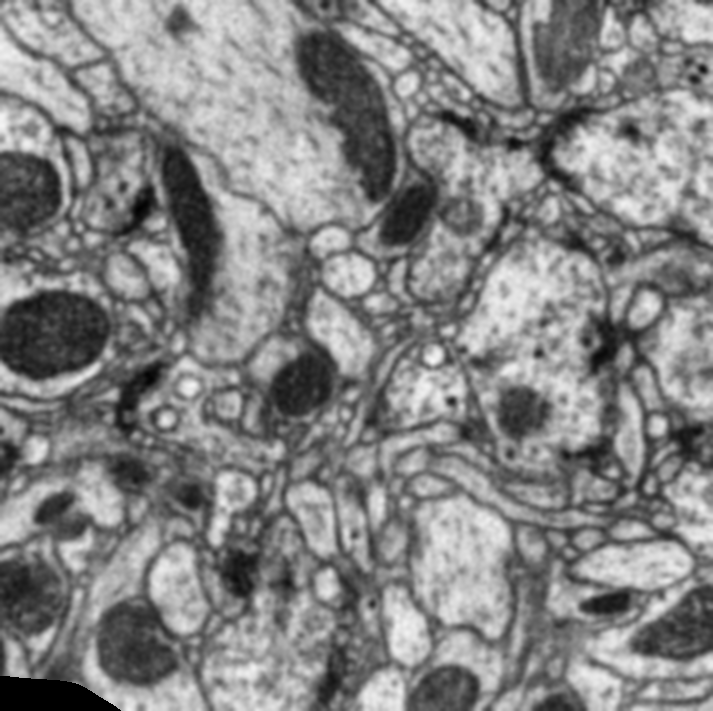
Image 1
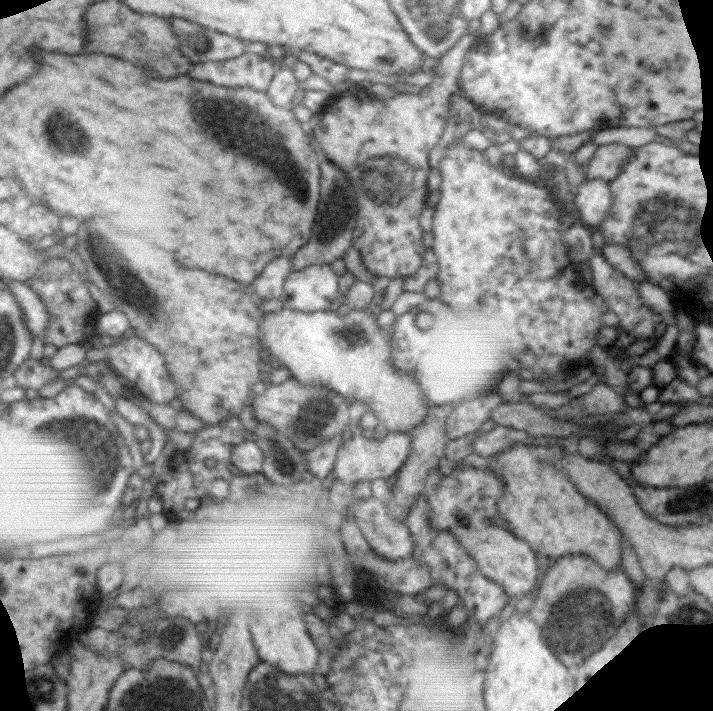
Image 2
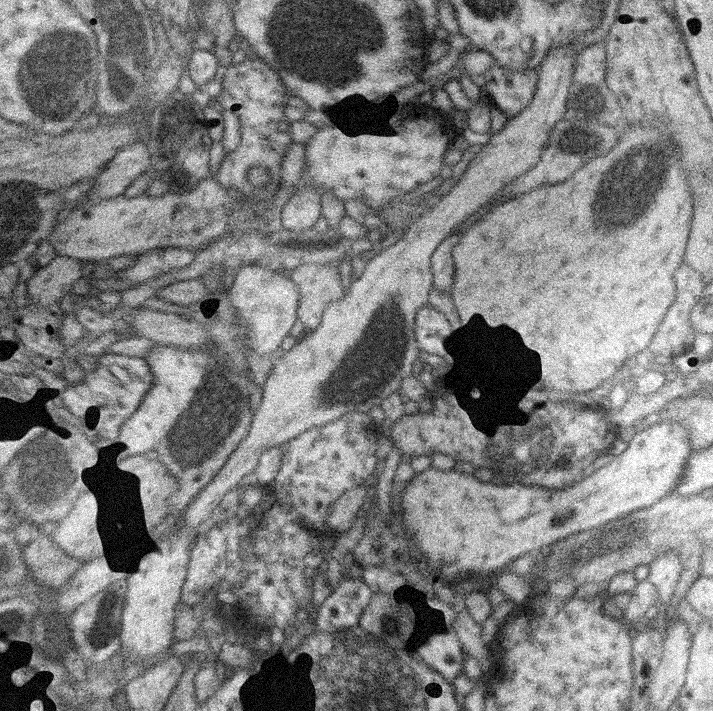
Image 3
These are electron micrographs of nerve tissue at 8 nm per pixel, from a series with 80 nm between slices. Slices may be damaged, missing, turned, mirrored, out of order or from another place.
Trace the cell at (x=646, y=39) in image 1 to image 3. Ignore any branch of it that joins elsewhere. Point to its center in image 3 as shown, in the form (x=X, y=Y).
(x=667, y=684)

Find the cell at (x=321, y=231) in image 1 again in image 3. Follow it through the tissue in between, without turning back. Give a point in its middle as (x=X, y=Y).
(x=444, y=267)

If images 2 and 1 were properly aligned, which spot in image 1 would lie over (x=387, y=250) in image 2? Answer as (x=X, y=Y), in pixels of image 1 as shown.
(x=433, y=282)

